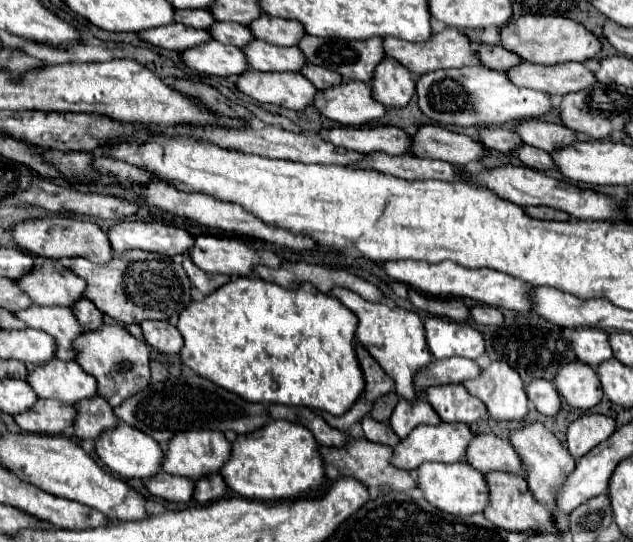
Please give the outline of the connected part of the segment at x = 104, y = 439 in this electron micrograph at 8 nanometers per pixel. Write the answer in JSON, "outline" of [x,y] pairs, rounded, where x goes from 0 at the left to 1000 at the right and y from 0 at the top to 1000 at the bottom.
{"outline":[[[186,777],[183,788],[167,792],[155,810],[148,814],[152,839],[161,847],[161,854],[180,873],[196,884],[234,884],[253,869],[253,851],[256,851],[256,828],[253,821],[237,810],[231,799],[212,792],[209,784],[199,784]]]}

